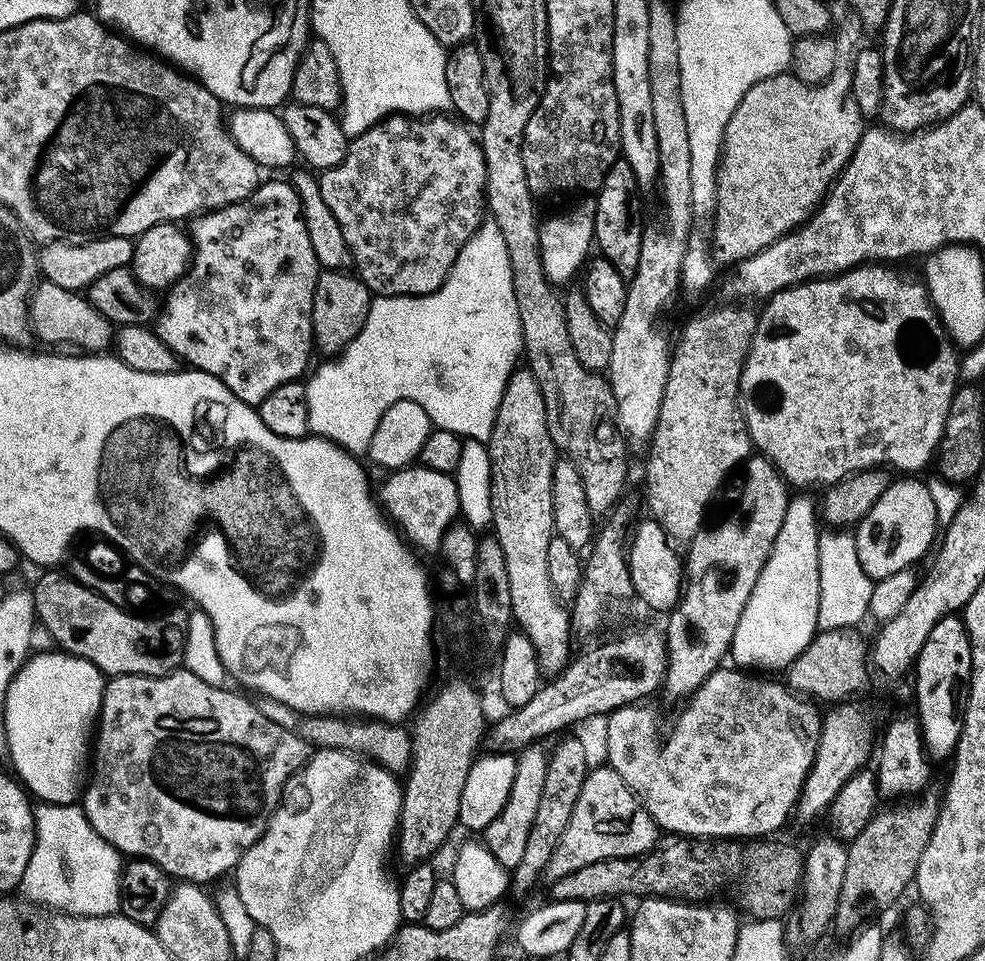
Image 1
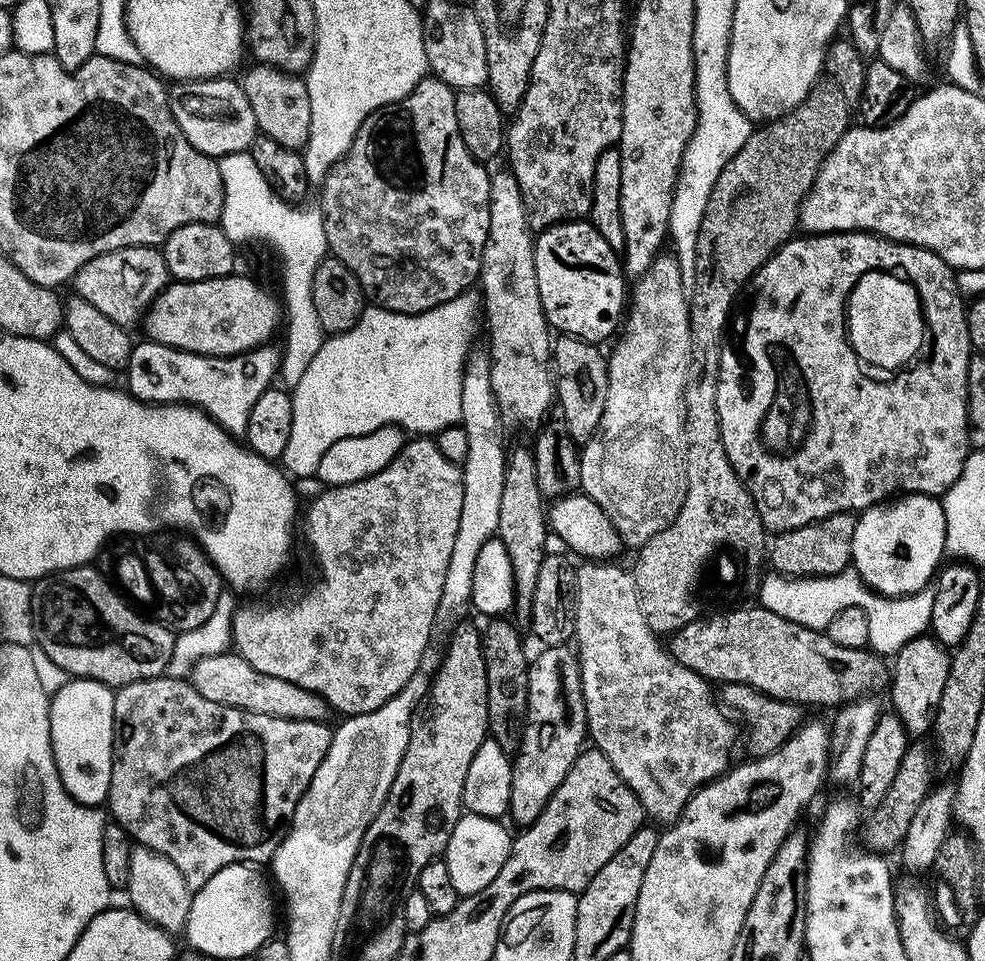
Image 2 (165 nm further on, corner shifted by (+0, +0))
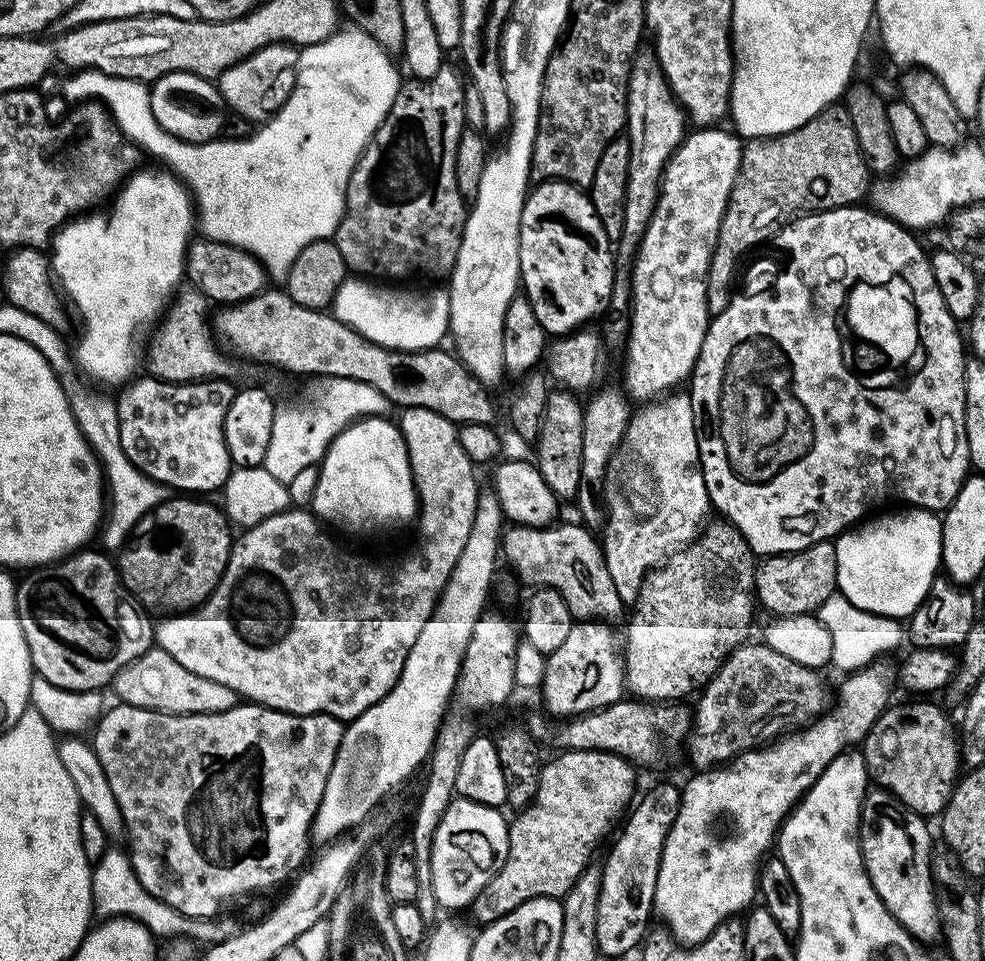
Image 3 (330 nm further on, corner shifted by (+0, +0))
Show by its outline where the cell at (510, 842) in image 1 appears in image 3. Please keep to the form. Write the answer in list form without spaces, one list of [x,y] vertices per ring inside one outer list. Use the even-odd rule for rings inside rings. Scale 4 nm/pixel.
[[[600,622],[573,623],[570,634],[545,659],[544,680],[538,687],[544,695],[543,711],[552,718],[586,716],[616,703],[626,692],[622,648]]]

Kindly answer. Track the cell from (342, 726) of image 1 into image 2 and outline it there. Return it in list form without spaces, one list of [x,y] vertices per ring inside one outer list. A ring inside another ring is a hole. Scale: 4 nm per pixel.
[[[235,654],[202,658],[191,665],[190,672],[190,683],[198,690],[198,694],[202,694],[202,698],[210,698],[210,702],[218,702],[227,708],[241,708],[244,712],[270,714],[274,718],[287,720],[324,722],[329,719],[330,709],[321,696],[302,690],[302,686],[294,686],[282,678],[262,674]]]

